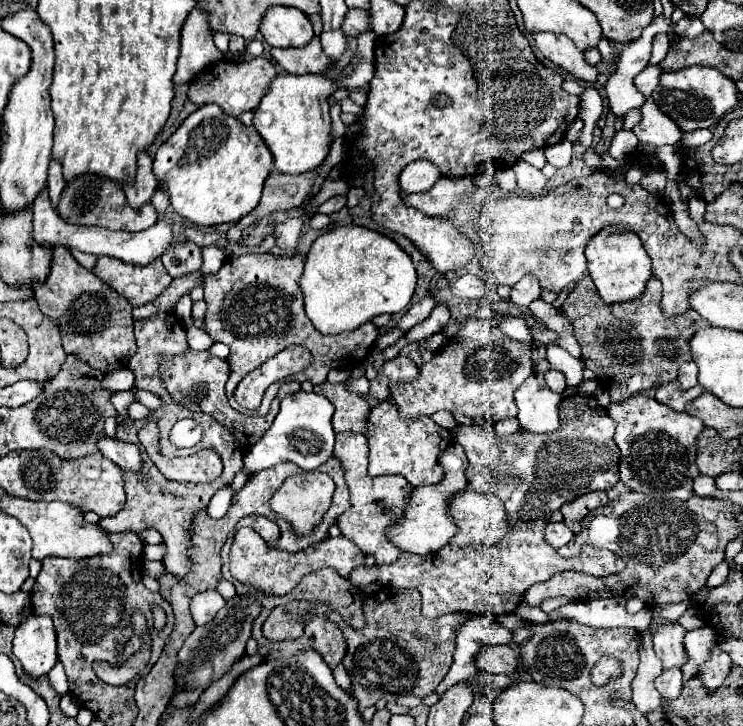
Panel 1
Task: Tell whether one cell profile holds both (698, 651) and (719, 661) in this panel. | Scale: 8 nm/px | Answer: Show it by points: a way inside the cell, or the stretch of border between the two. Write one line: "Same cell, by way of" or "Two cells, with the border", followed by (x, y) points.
Two cells, with the border (696, 677), (696, 675), (698, 674), (698, 669), (708, 660), (710, 649), (713, 646), (717, 646)

